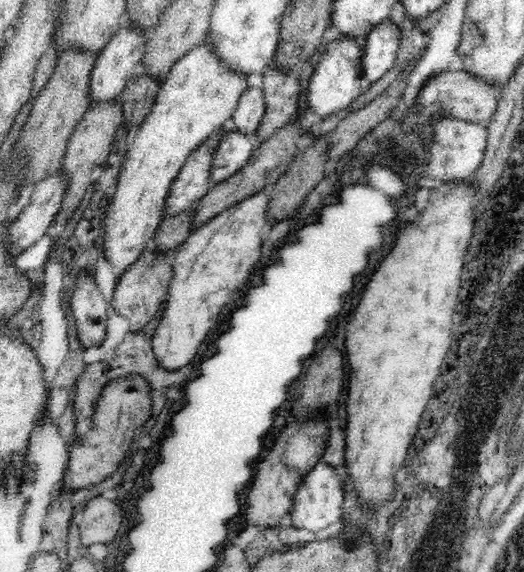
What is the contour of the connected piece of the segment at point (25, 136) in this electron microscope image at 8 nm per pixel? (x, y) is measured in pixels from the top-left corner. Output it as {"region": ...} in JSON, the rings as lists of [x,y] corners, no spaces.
{"region":[[[77,47],[66,48],[59,55],[49,82],[43,90],[39,91],[39,94],[36,94],[29,108],[29,118],[25,122],[25,128],[21,129],[20,137],[17,137],[16,142],[16,150],[24,150],[24,154],[28,154],[29,159],[28,181],[24,182],[24,186],[35,185],[36,182],[47,178],[62,167],[62,160],[72,132],[90,106],[89,79],[99,53],[81,51],[81,48]]]}

